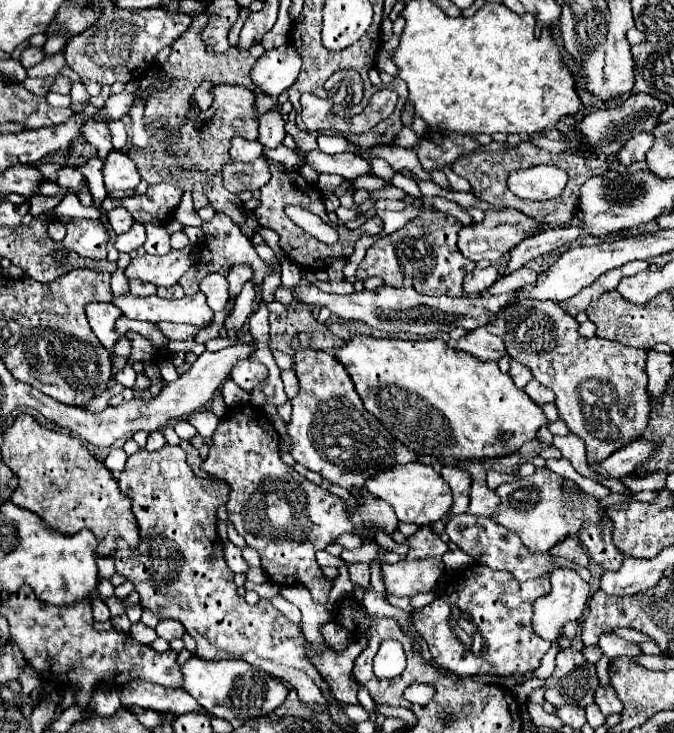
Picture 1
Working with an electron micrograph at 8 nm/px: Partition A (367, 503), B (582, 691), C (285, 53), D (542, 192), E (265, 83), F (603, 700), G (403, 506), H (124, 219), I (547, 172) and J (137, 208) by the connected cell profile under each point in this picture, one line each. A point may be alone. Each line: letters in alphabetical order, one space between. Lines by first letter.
A
B
C E
D I
F
G
H
J

